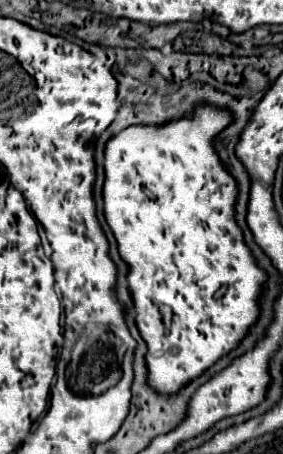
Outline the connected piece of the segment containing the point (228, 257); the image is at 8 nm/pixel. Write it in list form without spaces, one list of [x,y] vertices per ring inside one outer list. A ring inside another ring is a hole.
[[[198,106],[196,112],[190,118],[184,118],[184,120],[178,120],[178,122],[172,122],[172,124],[164,124],[164,128],[148,128],[148,126],[124,128],[122,132],[118,132],[106,144],[106,152],[104,152],[104,168],[106,168],[104,216],[106,216],[112,232],[114,232],[114,236],[118,240],[122,258],[130,266],[128,286],[130,286],[130,292],[132,292],[134,302],[136,302],[136,324],[138,324],[138,330],[140,330],[142,338],[148,344],[148,352],[146,352],[148,376],[152,380],[152,388],[160,388],[160,392],[176,392],[176,388],[182,388],[188,380],[192,380],[192,378],[200,376],[204,370],[208,370],[220,356],[228,354],[230,350],[234,350],[238,346],[238,342],[244,338],[244,334],[248,332],[248,328],[258,318],[256,298],[260,296],[262,284],[266,280],[266,272],[256,266],[256,260],[252,258],[248,246],[244,244],[242,230],[240,230],[240,226],[234,220],[234,204],[236,204],[236,196],[238,196],[238,192],[236,192],[236,180],[232,180],[232,176],[228,176],[228,172],[224,170],[224,166],[220,166],[220,160],[216,160],[216,152],[212,152],[212,136],[216,136],[216,132],[220,132],[222,128],[226,128],[228,122],[232,122],[230,112],[218,110],[218,108],[212,108],[212,106]],[[158,302],[170,306],[172,312],[174,312],[170,332],[166,332],[166,328],[164,328],[162,314],[158,312]]]

